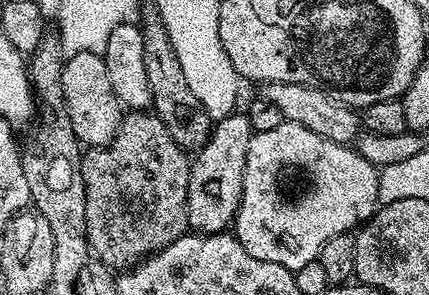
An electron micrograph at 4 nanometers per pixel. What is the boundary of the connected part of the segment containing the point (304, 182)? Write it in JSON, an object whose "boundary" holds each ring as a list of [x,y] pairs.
{"boundary":[[[284,120],[272,131],[253,132],[246,151],[244,186],[234,235],[254,259],[266,259],[266,263],[278,263],[293,271],[301,269],[319,258],[322,247],[334,235],[352,233],[376,212],[380,201],[379,178],[377,166],[371,165],[355,148],[314,135],[314,131],[293,121]]]}

